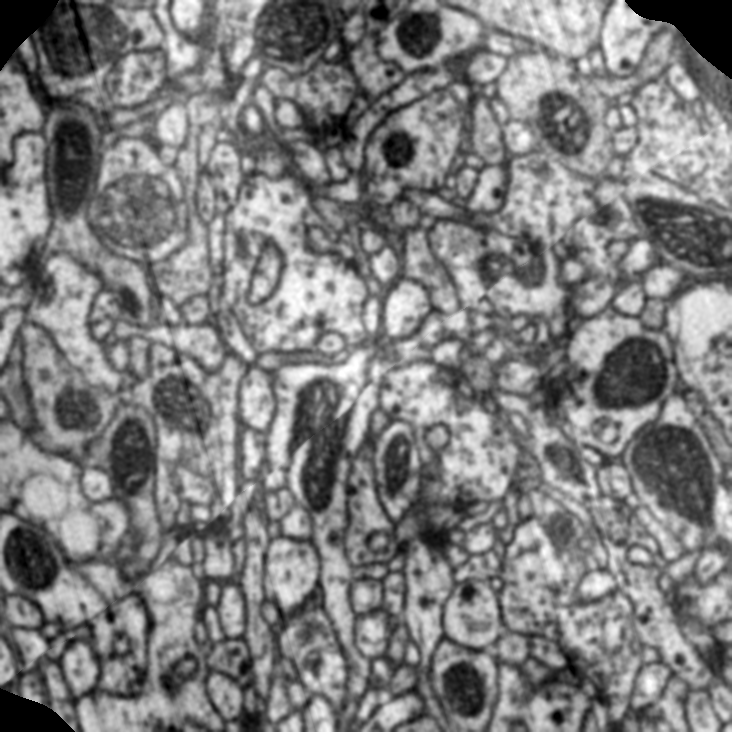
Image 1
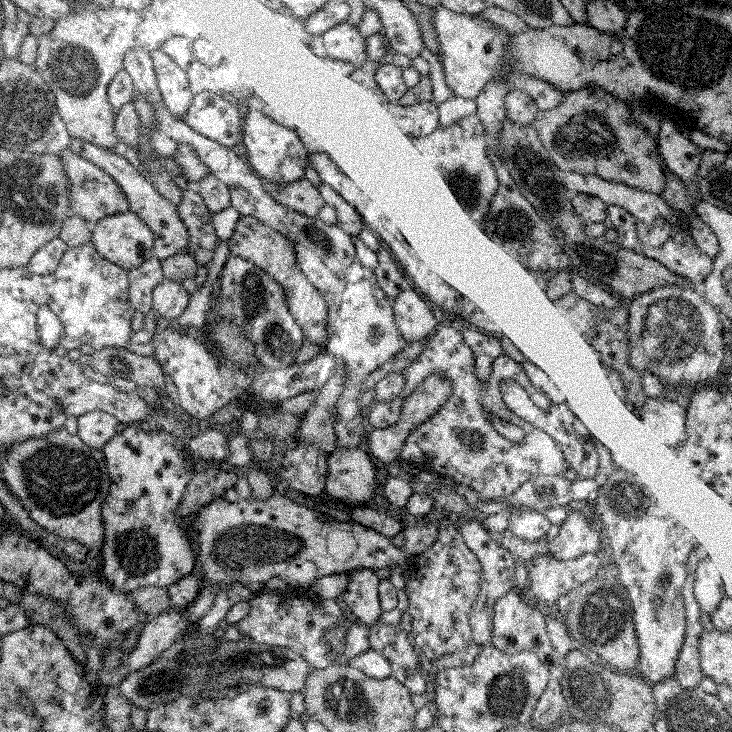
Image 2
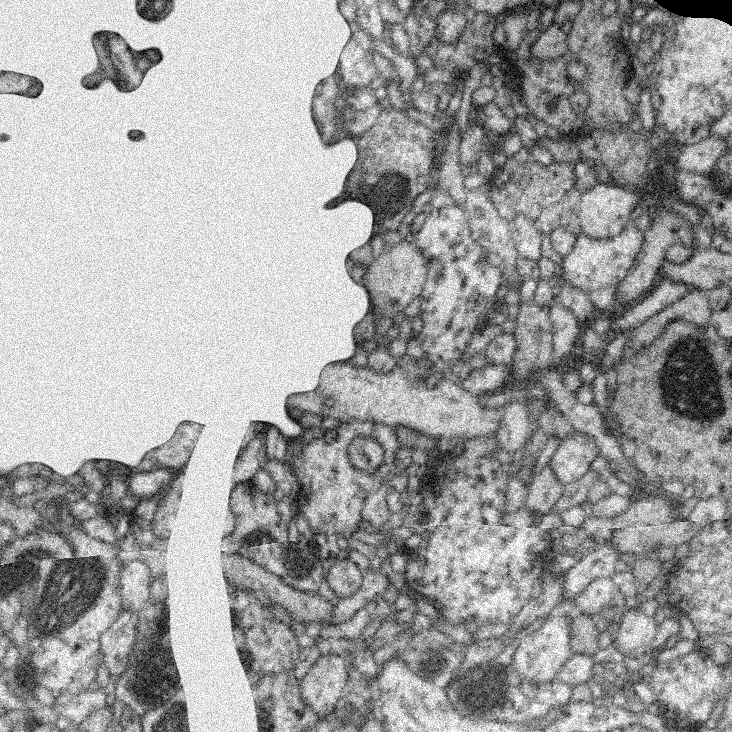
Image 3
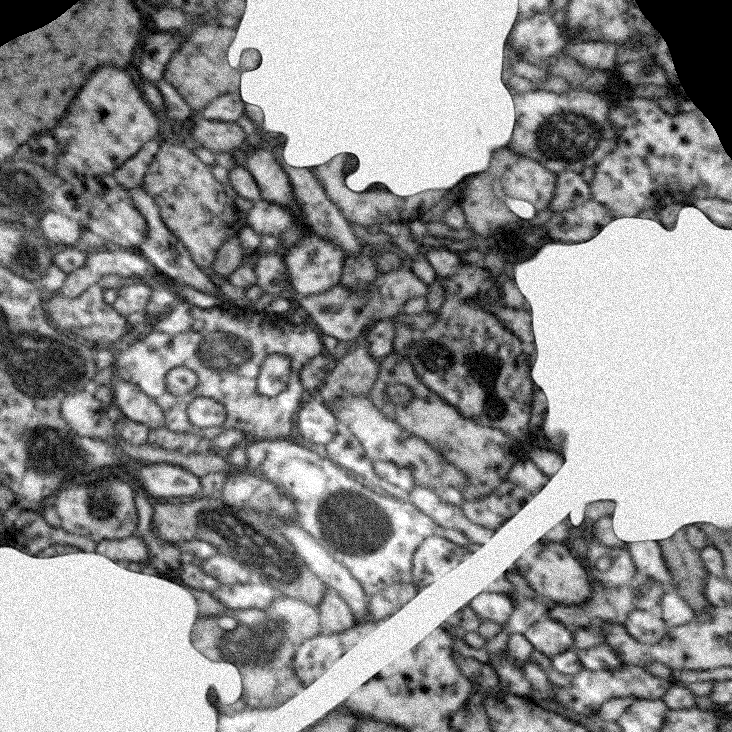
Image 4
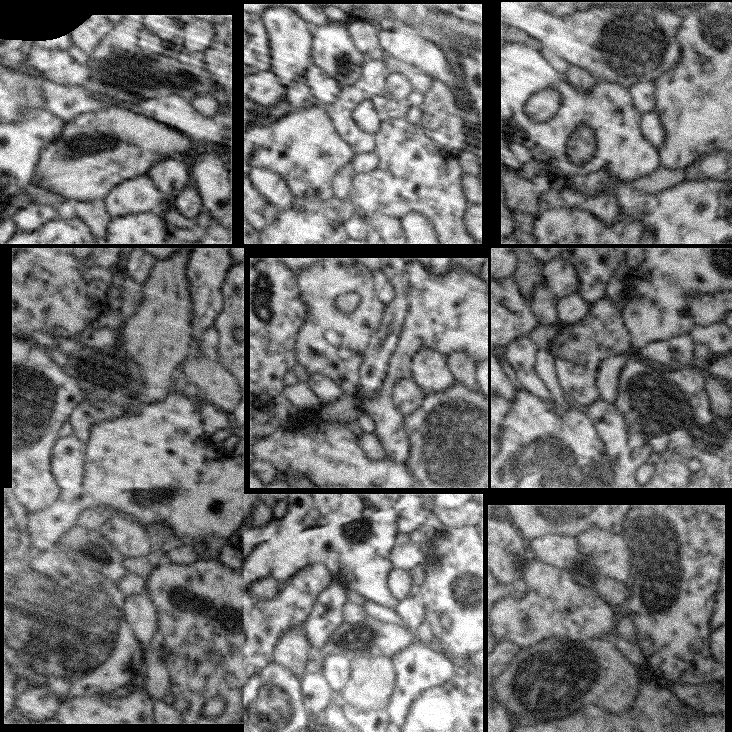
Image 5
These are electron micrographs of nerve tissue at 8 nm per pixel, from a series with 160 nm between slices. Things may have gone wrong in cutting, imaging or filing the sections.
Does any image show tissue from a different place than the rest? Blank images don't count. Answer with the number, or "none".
3

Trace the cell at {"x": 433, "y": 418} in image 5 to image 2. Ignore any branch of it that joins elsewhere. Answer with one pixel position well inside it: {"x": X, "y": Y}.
{"x": 459, "y": 443}

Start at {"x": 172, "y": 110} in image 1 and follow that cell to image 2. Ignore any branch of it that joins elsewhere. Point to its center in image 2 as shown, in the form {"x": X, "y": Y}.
{"x": 661, "y": 423}

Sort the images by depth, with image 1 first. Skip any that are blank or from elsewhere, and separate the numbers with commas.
1, 2, 4, 5

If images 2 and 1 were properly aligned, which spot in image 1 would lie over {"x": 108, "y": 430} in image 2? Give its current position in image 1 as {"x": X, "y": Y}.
{"x": 602, "y": 471}

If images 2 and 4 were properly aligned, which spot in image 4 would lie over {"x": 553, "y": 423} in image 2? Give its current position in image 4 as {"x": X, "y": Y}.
{"x": 154, "y": 399}

